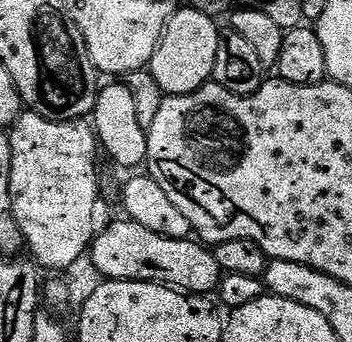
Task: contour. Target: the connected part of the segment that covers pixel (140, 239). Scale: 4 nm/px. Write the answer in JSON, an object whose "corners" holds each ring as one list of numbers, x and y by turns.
{"corners":[[119,219,93,239,90,249,90,260,92,256,92,264,101,272,104,280,141,280,151,284,167,284,169,288,189,294,212,294,219,289,222,273,211,247,192,238,166,238,162,234,154,234,154,230,146,230,146,226,138,226,138,222]]}

